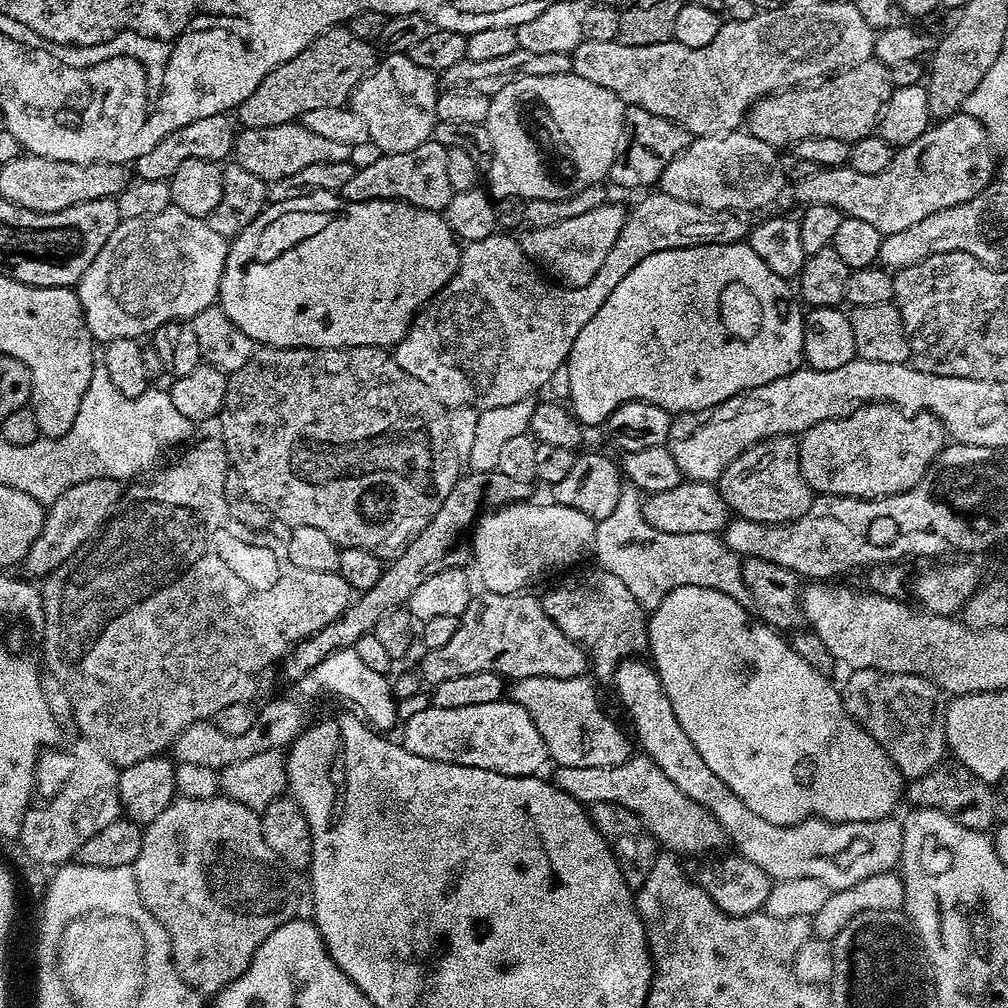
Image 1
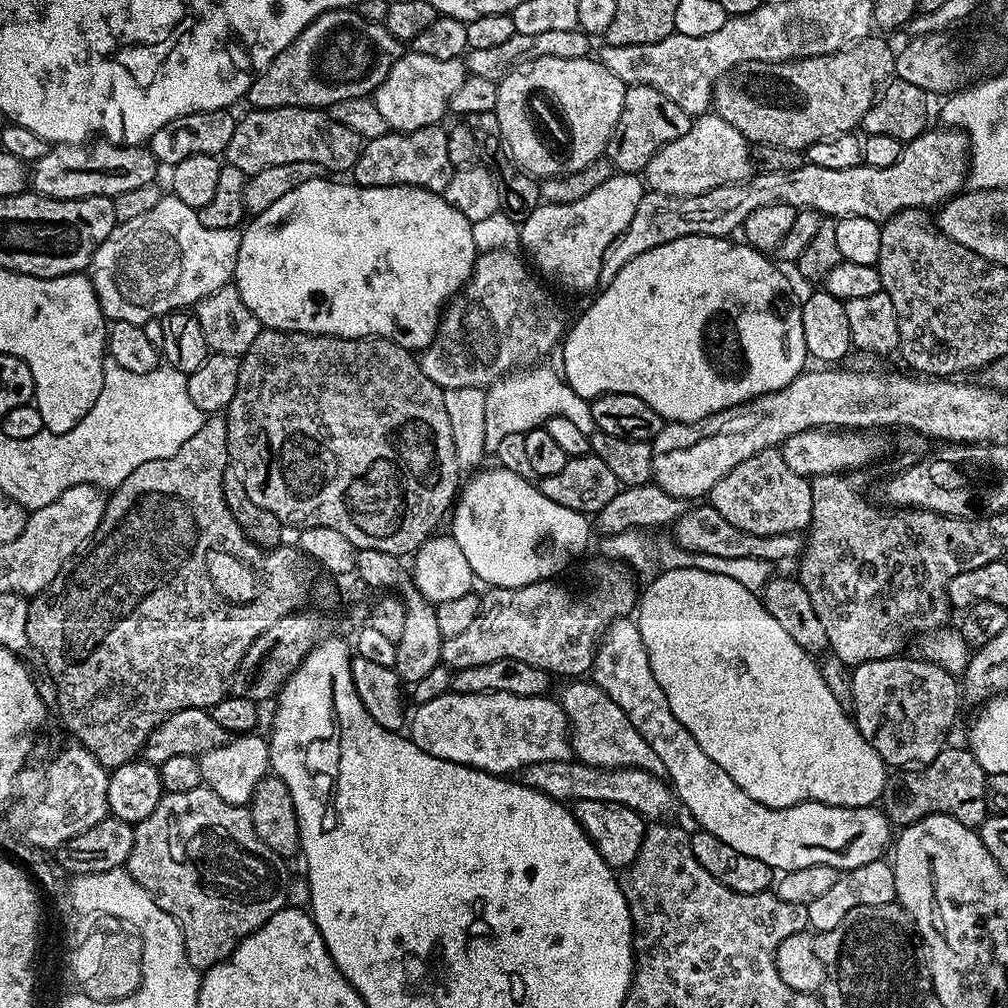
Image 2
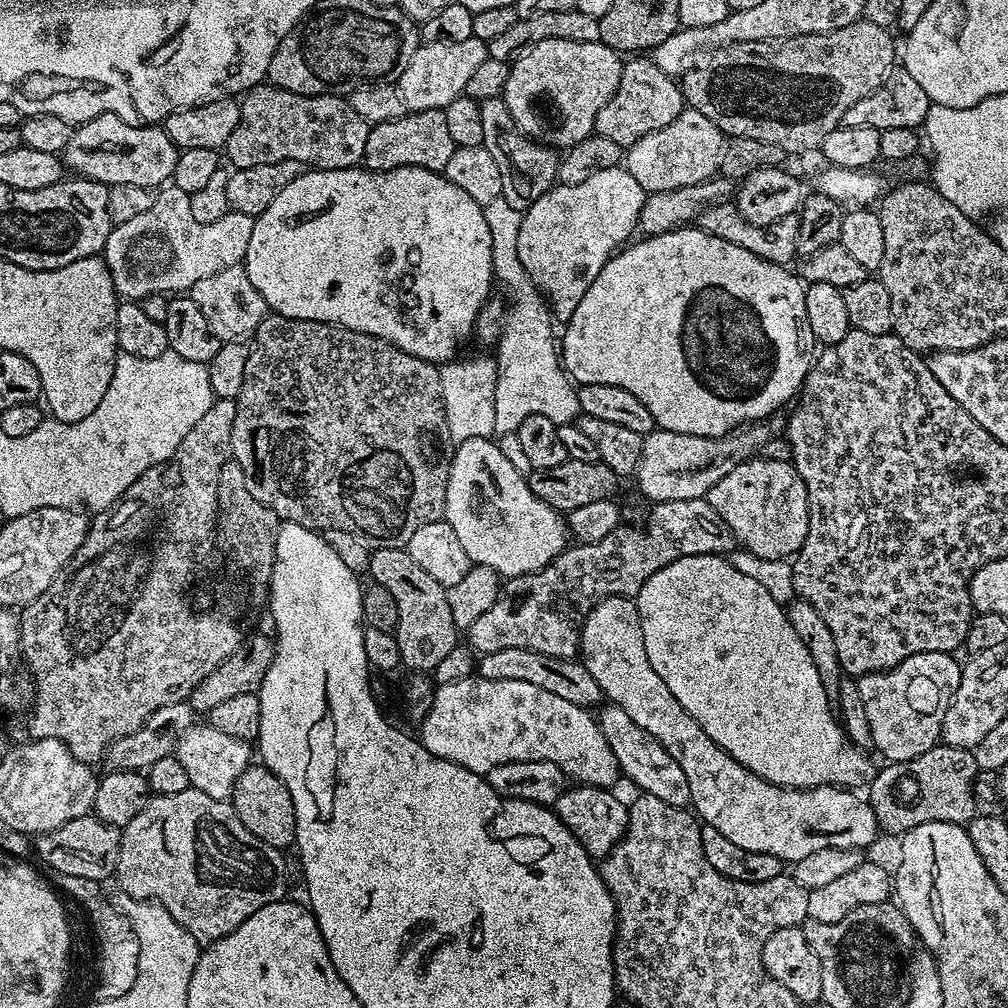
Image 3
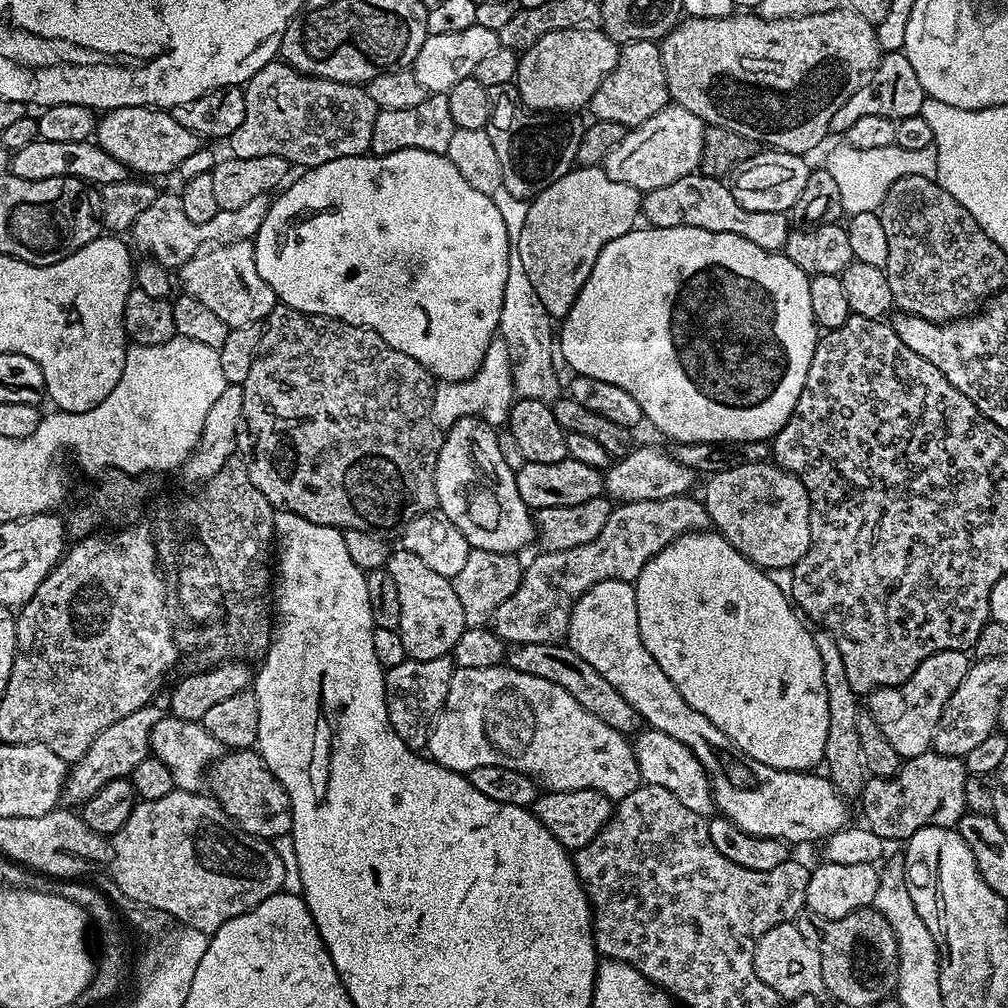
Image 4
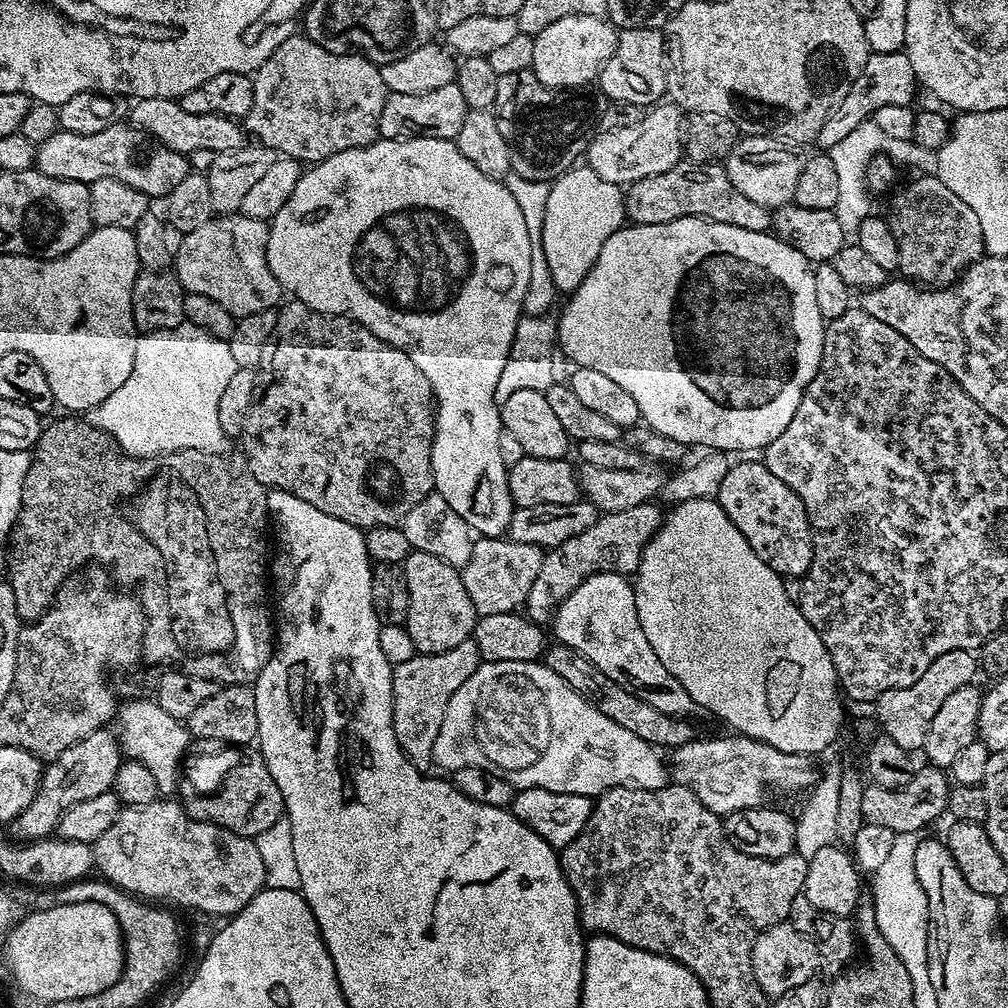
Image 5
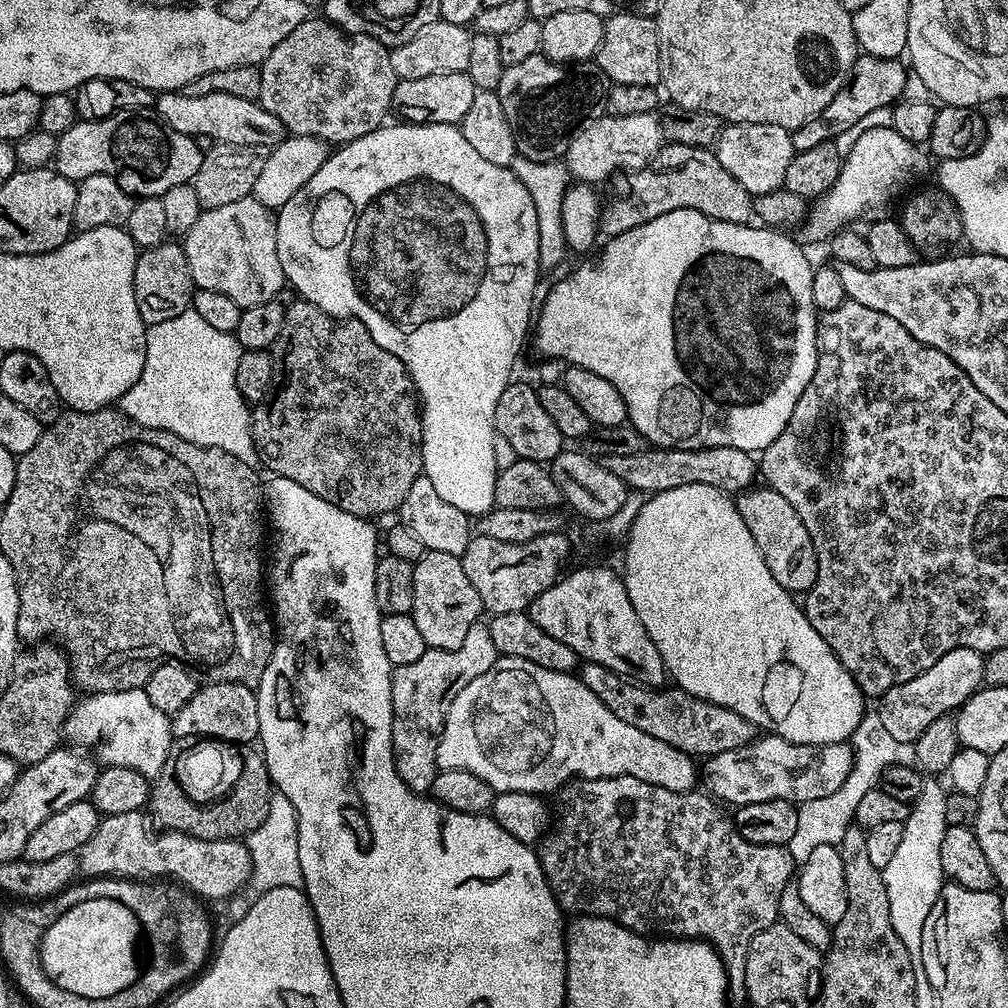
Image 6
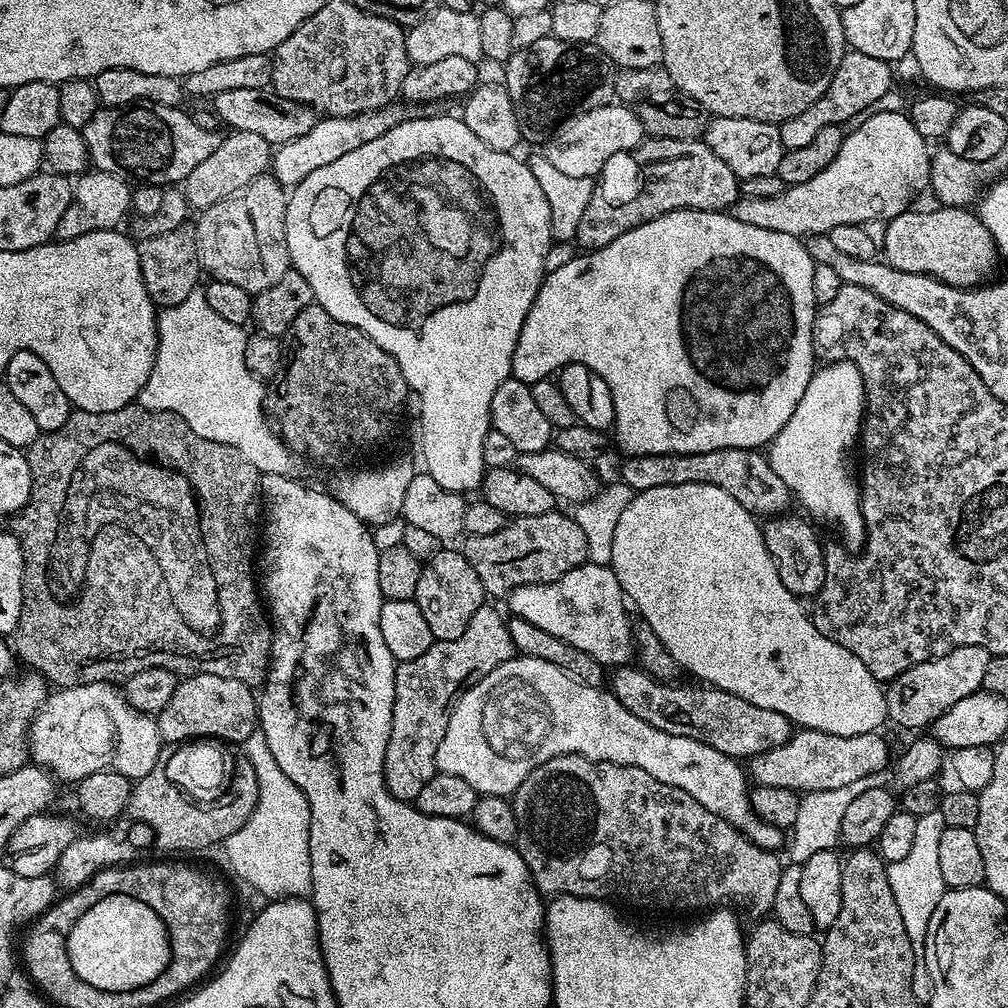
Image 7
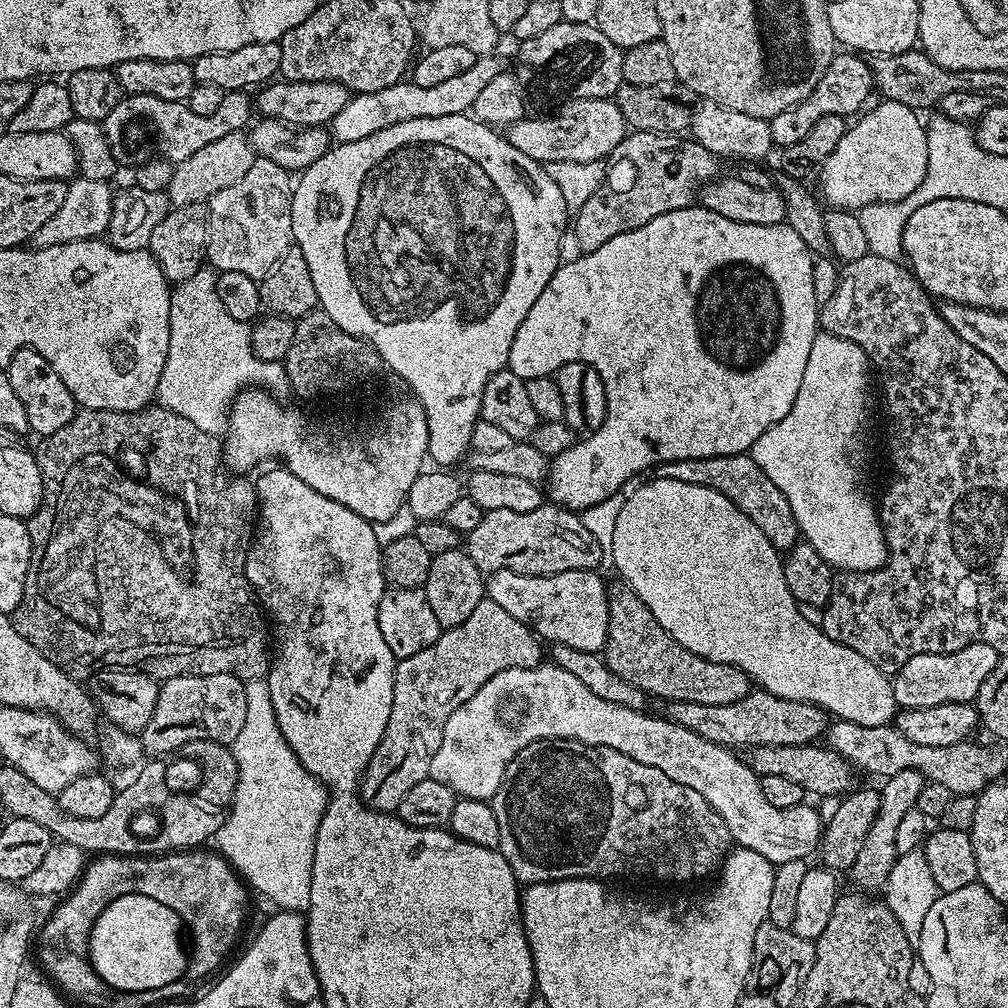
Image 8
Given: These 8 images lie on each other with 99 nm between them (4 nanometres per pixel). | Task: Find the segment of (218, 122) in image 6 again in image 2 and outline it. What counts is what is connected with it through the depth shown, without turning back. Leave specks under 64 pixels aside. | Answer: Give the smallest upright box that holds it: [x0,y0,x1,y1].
[30,138,158,200]

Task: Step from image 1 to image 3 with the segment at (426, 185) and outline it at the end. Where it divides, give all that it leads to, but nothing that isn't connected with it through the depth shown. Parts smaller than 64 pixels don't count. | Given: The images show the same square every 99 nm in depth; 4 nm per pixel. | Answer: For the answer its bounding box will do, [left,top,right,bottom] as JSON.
[362,108,456,173]

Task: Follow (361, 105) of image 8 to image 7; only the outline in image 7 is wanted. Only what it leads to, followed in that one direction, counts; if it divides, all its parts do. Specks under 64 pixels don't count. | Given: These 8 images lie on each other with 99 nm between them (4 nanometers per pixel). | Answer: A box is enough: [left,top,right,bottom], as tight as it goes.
[270,102,422,190]

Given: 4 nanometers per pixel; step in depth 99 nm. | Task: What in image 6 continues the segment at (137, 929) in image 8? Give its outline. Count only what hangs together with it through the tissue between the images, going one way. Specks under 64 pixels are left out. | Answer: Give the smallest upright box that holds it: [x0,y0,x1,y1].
[40,900,140,996]

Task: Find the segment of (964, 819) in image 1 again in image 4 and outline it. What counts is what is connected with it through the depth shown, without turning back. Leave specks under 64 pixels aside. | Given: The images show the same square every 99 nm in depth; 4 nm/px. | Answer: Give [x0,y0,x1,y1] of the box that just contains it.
[858,751,969,842]

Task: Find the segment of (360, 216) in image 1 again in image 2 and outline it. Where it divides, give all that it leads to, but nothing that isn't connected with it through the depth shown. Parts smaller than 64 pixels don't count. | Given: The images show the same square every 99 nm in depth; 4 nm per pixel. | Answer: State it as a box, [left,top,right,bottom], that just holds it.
[234,178,478,350]

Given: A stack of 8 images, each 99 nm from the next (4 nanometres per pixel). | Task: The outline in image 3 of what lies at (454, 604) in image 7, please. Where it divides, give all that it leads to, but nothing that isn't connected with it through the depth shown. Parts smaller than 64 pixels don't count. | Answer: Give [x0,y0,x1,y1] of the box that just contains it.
[367,547,458,674]

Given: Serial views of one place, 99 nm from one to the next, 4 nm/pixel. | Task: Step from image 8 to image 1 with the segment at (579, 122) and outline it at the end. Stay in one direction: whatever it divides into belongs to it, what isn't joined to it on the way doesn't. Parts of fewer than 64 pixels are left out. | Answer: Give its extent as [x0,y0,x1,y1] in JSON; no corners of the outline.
[658,130,786,214]

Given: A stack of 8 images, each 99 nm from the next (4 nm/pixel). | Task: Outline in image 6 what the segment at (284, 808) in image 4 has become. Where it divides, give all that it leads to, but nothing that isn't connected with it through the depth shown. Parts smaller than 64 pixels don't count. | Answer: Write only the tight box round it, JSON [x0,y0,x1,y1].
[150,751,274,840]

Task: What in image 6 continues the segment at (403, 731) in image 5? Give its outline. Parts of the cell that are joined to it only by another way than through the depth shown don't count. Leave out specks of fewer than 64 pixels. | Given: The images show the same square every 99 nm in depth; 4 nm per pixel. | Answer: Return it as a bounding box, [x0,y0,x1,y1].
[392,622,497,794]

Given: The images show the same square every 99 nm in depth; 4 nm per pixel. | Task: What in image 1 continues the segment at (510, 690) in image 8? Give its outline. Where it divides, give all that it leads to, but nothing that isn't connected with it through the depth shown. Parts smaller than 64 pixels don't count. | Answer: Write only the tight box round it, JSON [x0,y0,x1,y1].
[402,698,550,776]

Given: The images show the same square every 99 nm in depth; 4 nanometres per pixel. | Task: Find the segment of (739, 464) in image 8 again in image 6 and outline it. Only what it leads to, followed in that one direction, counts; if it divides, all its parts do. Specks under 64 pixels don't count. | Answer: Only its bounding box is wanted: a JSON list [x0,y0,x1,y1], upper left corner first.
[599,446,758,494]

